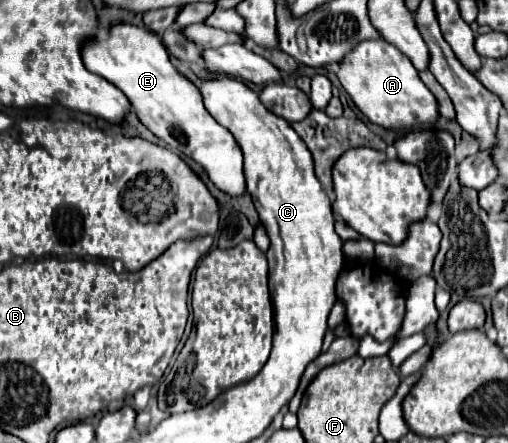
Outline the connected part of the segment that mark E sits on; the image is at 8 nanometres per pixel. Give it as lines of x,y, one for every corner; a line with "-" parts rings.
117,23
109,31
109,39
95,39
83,47
85,67
121,89
135,107
143,125
169,145
185,145
183,153
199,163
213,185
227,195
243,195
247,191
243,173
243,151
233,133
219,125
205,109
199,89
171,65
161,39
141,27

